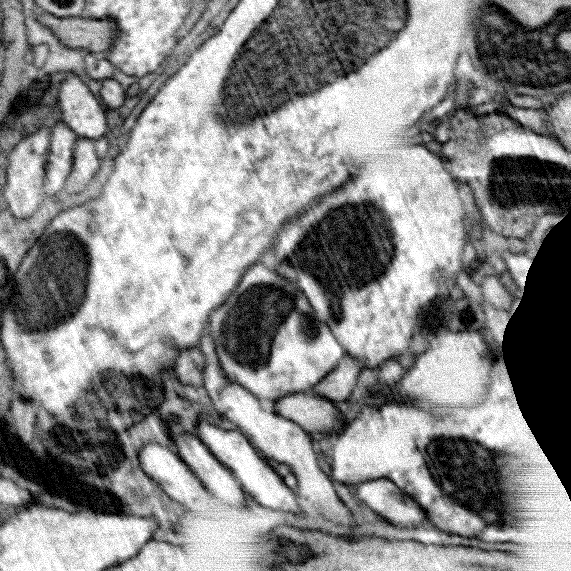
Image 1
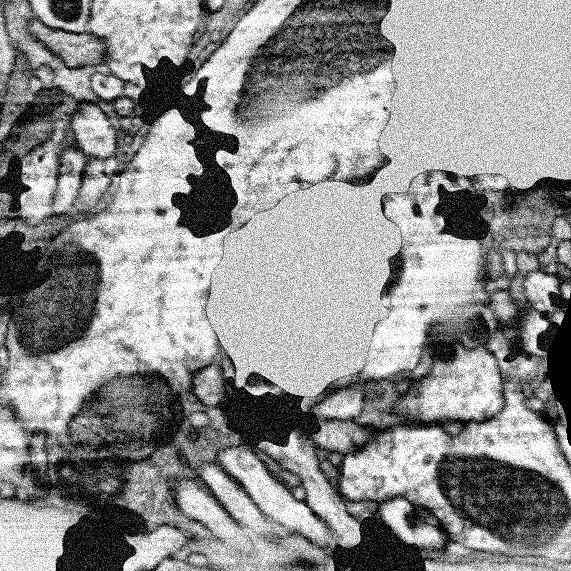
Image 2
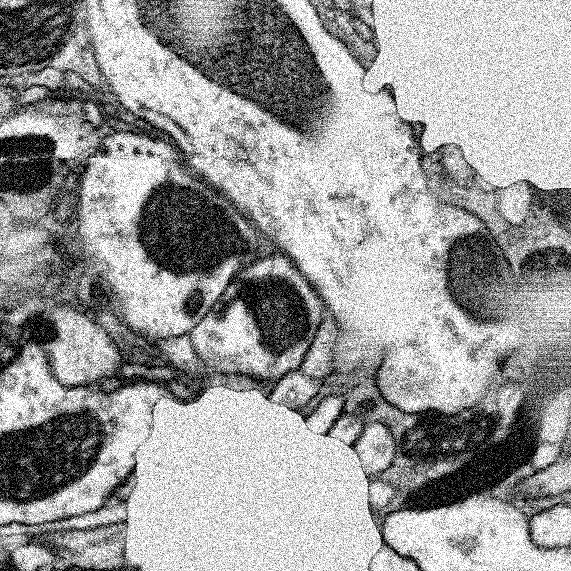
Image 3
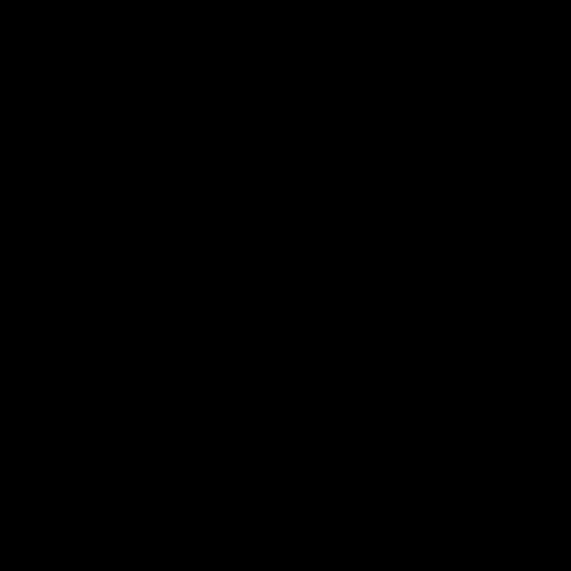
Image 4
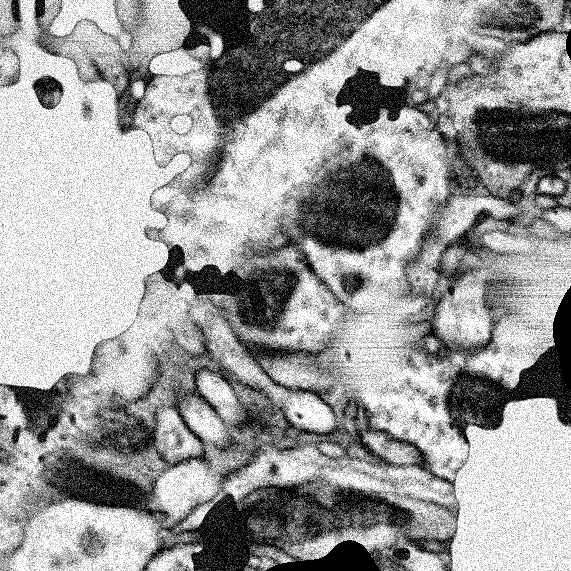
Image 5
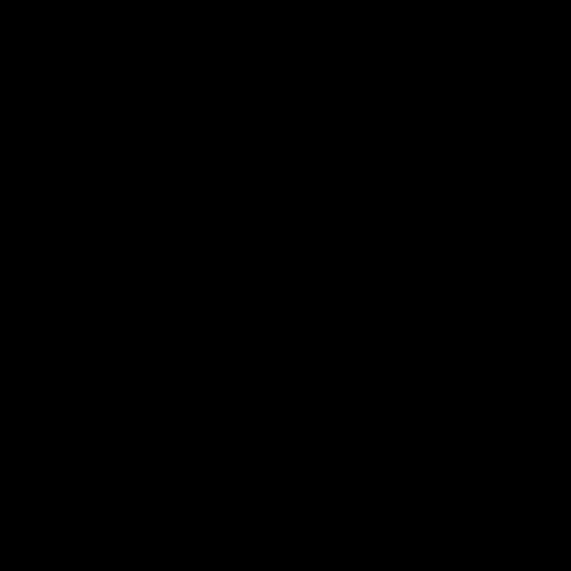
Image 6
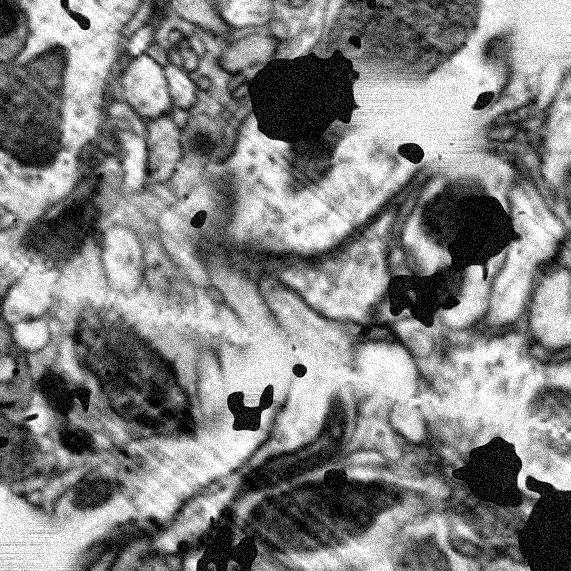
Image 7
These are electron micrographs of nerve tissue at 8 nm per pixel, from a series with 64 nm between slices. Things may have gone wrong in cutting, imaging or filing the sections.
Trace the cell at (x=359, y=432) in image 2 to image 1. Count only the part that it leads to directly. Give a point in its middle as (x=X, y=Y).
(x=314, y=415)

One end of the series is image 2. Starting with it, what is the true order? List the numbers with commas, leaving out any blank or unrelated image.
2, 1, 3, 5, 7

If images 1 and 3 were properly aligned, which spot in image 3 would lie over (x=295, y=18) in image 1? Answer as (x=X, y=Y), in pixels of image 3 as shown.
(x=249, y=7)

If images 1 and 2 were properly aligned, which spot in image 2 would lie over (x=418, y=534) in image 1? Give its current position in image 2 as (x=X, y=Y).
(x=430, y=547)

